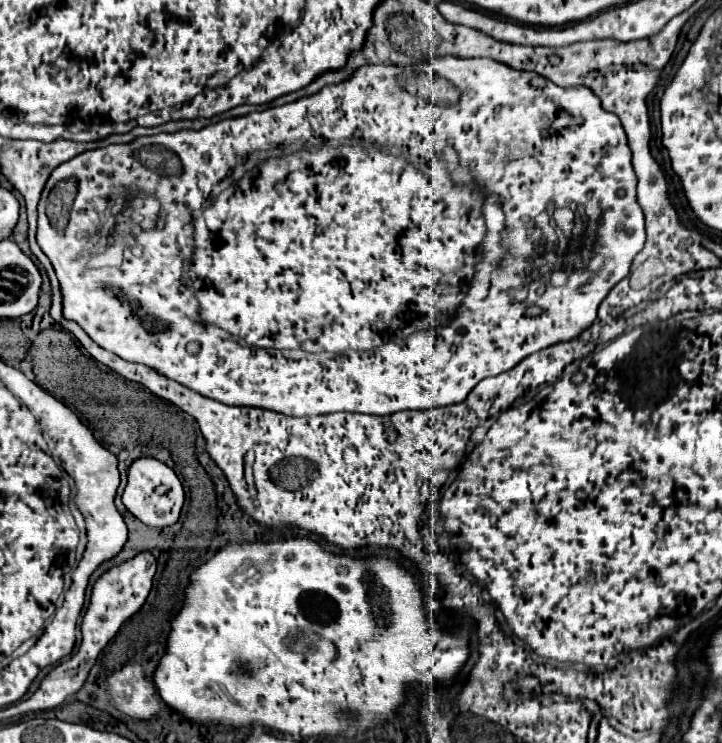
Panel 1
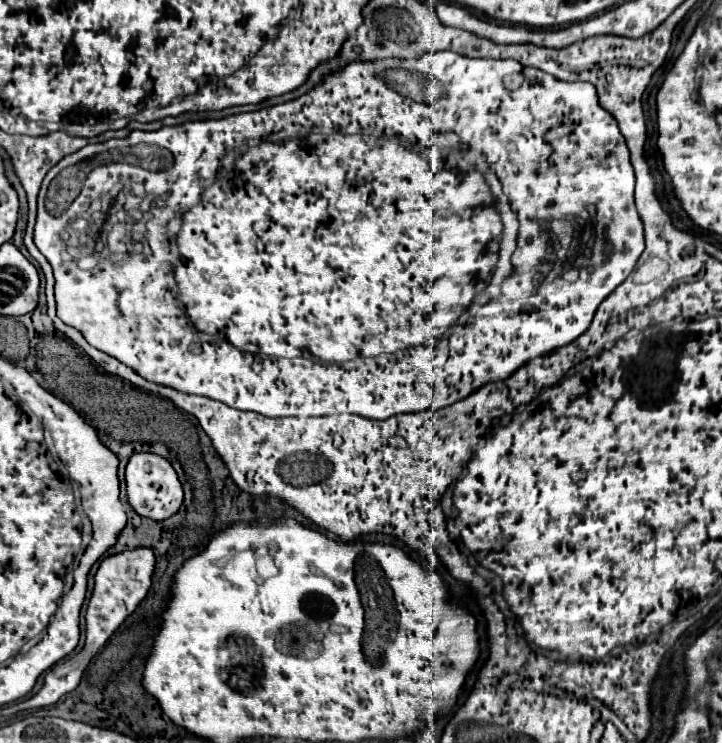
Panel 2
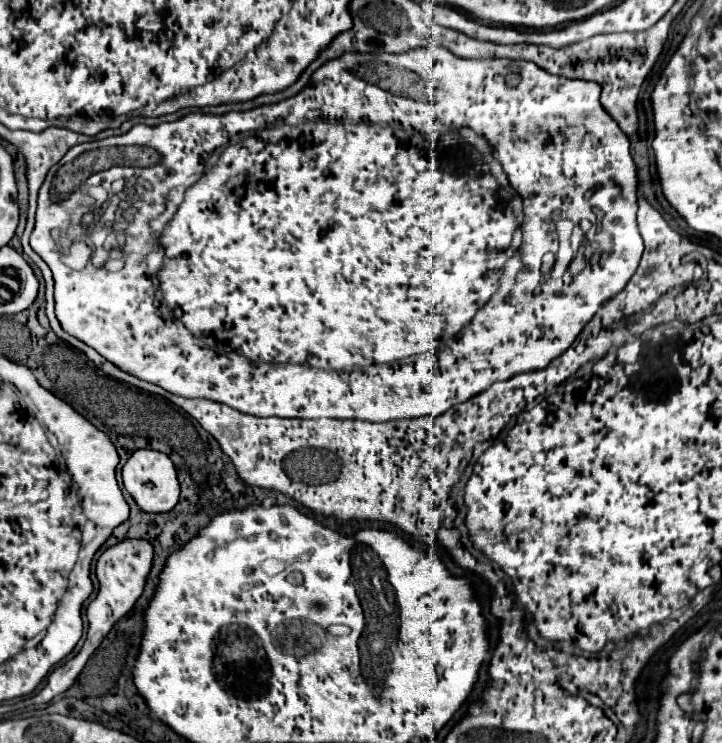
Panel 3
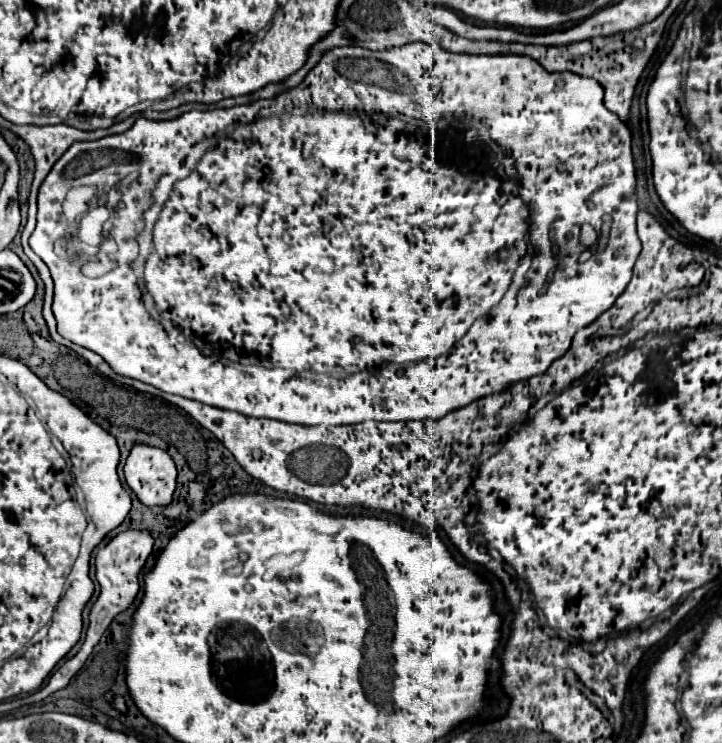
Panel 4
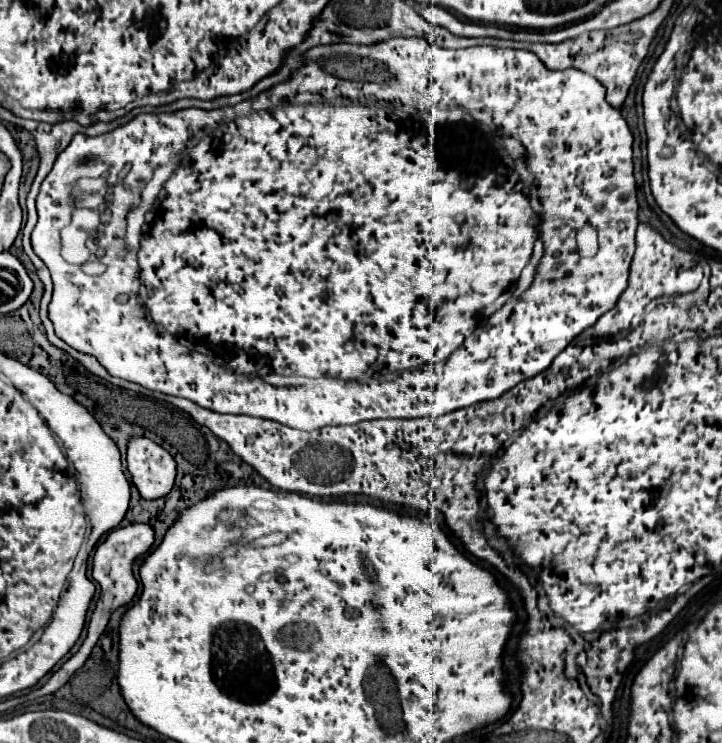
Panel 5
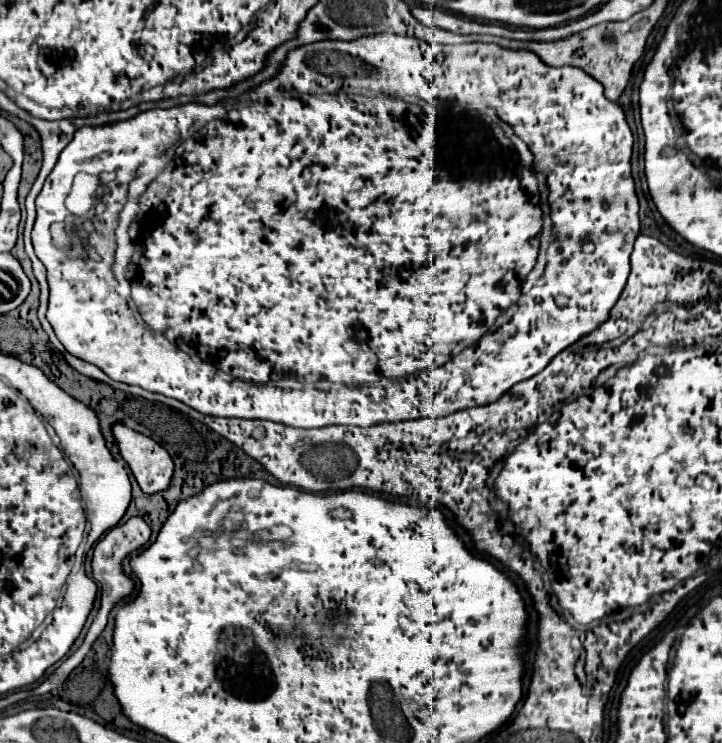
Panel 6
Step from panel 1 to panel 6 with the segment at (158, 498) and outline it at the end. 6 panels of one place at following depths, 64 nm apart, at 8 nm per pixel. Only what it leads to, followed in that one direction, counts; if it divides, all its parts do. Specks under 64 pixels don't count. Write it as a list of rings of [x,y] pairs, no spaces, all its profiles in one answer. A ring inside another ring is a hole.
[[[116,424],[112,428],[112,434],[120,456],[130,466],[136,482],[146,494],[154,494],[168,488],[174,464],[170,454],[160,444],[122,424]]]

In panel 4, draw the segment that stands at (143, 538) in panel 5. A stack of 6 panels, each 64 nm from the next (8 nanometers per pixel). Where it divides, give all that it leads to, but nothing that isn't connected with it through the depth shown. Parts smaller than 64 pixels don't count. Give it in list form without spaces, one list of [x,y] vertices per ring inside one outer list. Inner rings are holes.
[[[130,528],[130,530],[126,530],[126,532],[116,534],[106,546],[102,546],[102,548],[98,550],[98,554],[96,554],[96,580],[100,582],[100,596],[96,598],[92,610],[90,610],[90,626],[88,626],[88,632],[86,632],[86,640],[84,640],[80,652],[78,652],[76,656],[72,656],[70,660],[66,660],[66,662],[60,666],[60,670],[56,670],[56,672],[50,676],[50,680],[46,682],[44,688],[40,688],[38,692],[32,694],[32,702],[44,700],[44,698],[50,696],[52,692],[64,688],[64,686],[70,682],[70,678],[84,666],[86,658],[92,654],[94,646],[98,644],[98,640],[102,638],[102,634],[104,634],[106,628],[110,626],[112,618],[114,618],[116,614],[120,614],[122,610],[126,610],[126,608],[134,602],[134,598],[136,598],[136,594],[138,594],[138,590],[140,590],[138,574],[140,574],[140,570],[142,570],[142,566],[144,566],[148,554],[152,552],[152,546],[154,546],[154,540],[152,540],[152,534],[150,534],[148,530],[132,530],[132,528]]]

